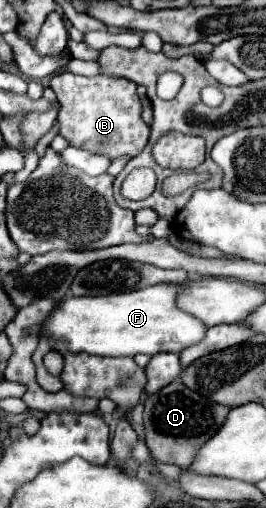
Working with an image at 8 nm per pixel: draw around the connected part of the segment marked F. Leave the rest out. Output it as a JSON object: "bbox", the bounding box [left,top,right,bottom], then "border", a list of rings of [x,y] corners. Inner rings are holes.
{"bbox":[43,284,207,356],"border":[[[157,284],[137,292],[109,296],[67,298],[63,306],[43,322],[45,334],[65,338],[71,352],[91,352],[97,356],[135,356],[155,352],[181,352],[205,338],[207,326],[193,314],[177,308],[177,284]]]}

